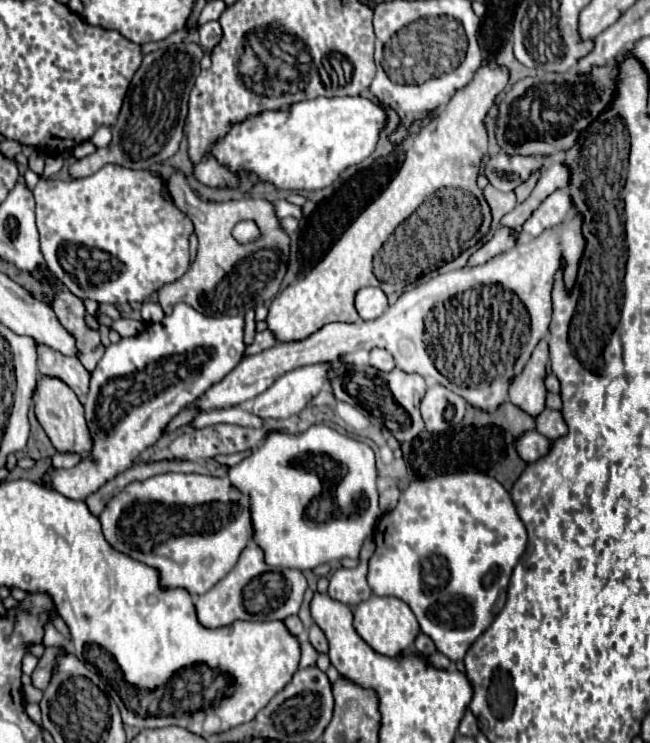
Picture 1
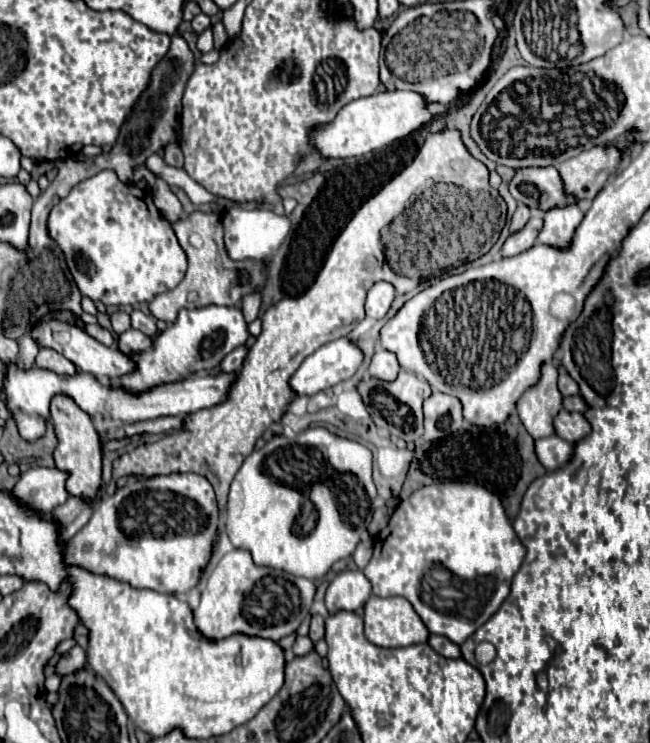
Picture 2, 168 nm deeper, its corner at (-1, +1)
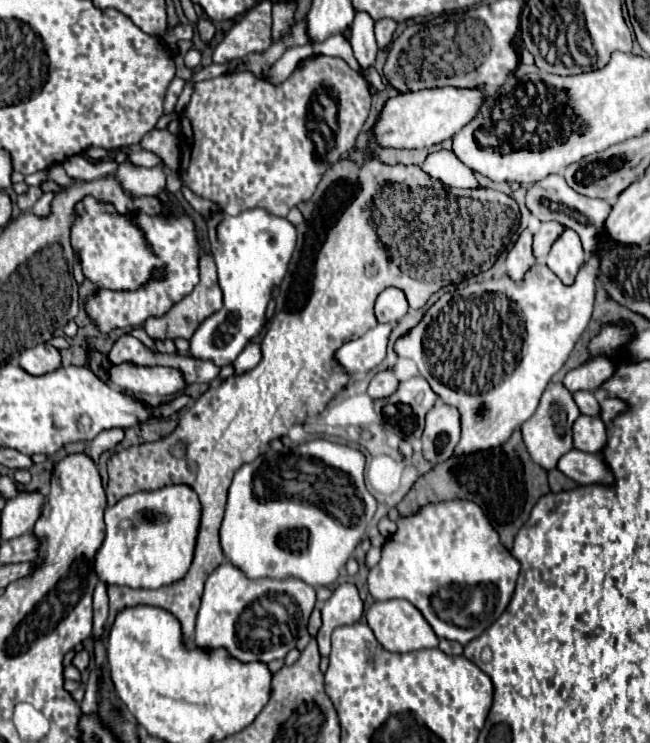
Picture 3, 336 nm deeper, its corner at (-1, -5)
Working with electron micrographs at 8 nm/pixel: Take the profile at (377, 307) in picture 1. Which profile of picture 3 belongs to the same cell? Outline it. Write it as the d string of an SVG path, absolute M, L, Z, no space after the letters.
M388 287L384 289L374 305L374 315L378 319L378 323L396 323L398 319L402 319L408 311L408 301L404 297L404 293L396 287Z

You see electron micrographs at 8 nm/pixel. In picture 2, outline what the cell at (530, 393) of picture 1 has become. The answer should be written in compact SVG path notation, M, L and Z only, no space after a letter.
M544 363L542 379L530 387L516 405L526 431L534 439L554 435L554 417L562 411L562 395L558 391L558 371L552 363Z

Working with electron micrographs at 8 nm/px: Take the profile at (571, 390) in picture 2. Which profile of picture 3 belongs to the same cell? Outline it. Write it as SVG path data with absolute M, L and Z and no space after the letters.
M576 391L576 393L572 393L572 397L574 397L578 409L584 415L592 415L592 417L598 415L598 401L596 401L594 393L590 393L590 391Z

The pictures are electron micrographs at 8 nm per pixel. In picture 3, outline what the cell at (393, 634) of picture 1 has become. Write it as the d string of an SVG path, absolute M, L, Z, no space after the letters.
M390 599L390 601L376 601L366 611L368 625L372 633L376 635L378 643L394 653L408 653L418 649L432 649L438 645L438 637L432 631L432 627L426 623L422 613L406 599Z

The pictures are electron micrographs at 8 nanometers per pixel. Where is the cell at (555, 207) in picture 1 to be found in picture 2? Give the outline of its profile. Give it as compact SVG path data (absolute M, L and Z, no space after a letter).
M578 205L564 209L550 209L544 213L544 227L538 235L538 243L556 249L568 249L574 237L574 229L580 225L584 213Z

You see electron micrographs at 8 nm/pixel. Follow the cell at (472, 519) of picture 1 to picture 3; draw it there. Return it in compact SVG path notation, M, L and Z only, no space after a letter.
M454 499L428 503L420 507L414 515L400 515L396 525L396 533L392 533L382 545L380 563L368 573L370 595L376 601L410 601L424 615L424 619L430 623L440 639L458 641L460 645L476 639L506 609L520 571L518 559L500 543L500 537L490 519L474 501Z

